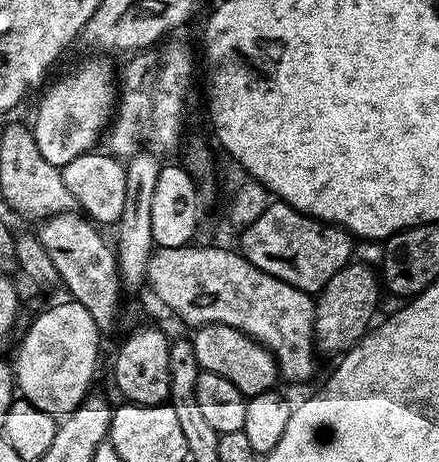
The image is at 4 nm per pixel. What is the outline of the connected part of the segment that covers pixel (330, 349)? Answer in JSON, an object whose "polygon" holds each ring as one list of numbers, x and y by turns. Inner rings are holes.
{"polygon":[[357,260,349,262,341,270,334,272,334,276,330,276,330,284,322,287,315,299,314,332,316,349,321,355,343,355,369,333,373,325,372,317,380,306,380,290,382,294,381,275,371,265]]}

